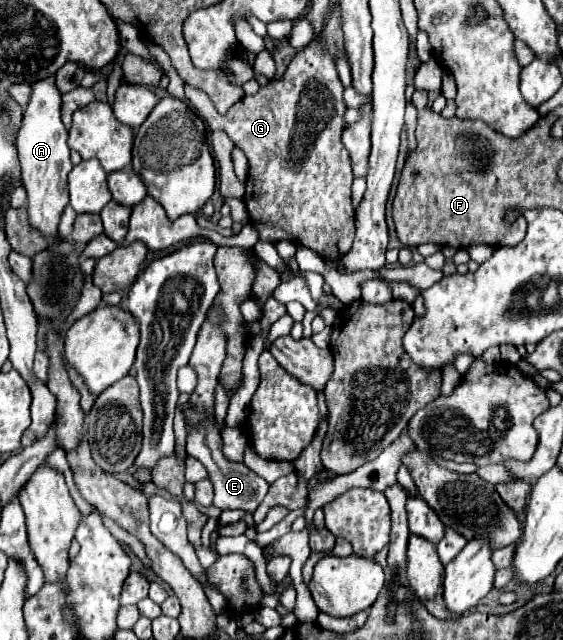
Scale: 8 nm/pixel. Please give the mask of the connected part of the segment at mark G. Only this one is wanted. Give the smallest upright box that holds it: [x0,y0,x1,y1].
[184,42,354,262]

